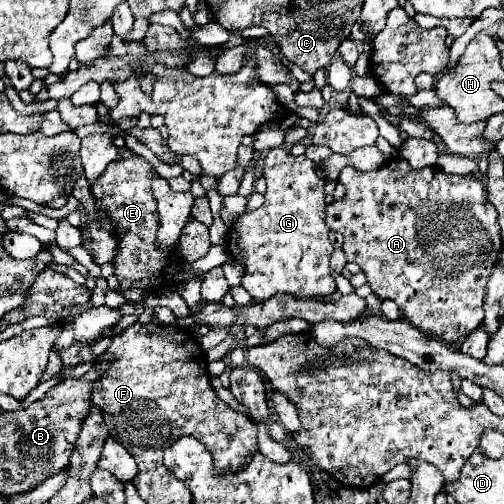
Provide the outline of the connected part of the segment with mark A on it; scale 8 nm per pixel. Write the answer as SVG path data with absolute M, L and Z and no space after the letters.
M391 157L381 169L375 171L359 171L355 167L343 167L341 175L339 175L339 183L345 185L347 193L343 199L333 201L325 207L325 223L329 229L339 231L345 241L343 241L343 251L347 261L353 261L361 267L361 271L367 275L367 283L371 285L373 293L379 299L393 299L399 305L399 313L401 319L409 321L413 327L421 329L423 333L435 337L437 341L449 343L449 345L457 345L461 343L473 329L477 329L483 321L483 299L485 299L485 281L489 277L489 273L493 271L493 261L497 261L497 253L501 249L501 229L497 223L497 211L493 209L493 205L487 199L487 189L485 183L479 175L447 175L443 173L439 167L423 167L423 169L411 169L409 163L401 157Z

